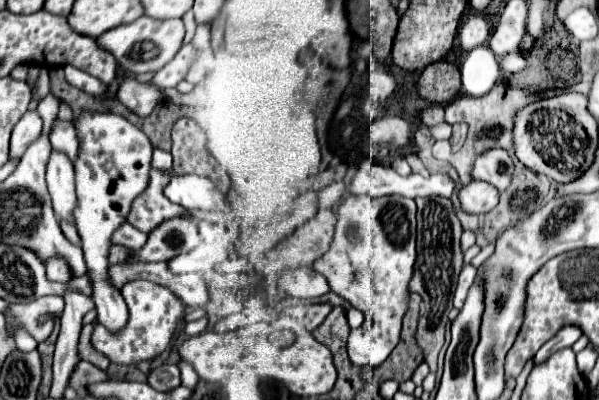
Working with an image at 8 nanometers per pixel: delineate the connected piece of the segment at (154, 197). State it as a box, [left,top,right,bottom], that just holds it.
[128,168,188,234]

